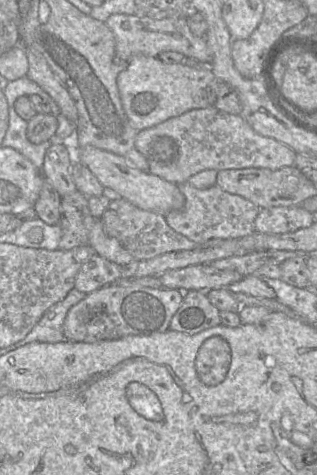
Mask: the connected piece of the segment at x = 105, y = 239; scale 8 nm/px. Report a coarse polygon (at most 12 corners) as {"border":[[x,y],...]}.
{"border":[[94,220],[88,244],[93,252],[124,269],[135,261],[117,239]]}

